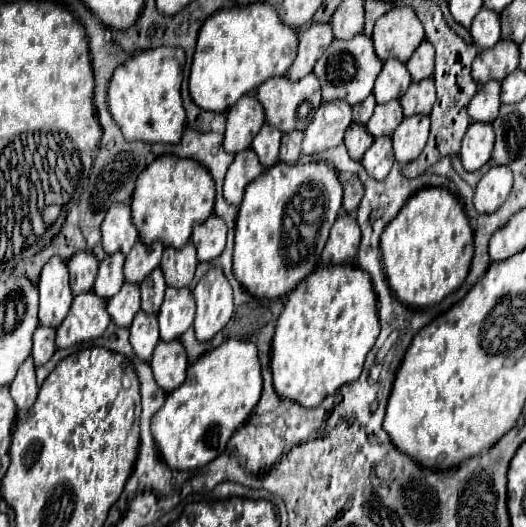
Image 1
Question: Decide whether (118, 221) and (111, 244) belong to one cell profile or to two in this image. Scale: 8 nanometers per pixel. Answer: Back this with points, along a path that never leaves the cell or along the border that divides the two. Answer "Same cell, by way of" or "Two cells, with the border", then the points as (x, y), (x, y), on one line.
Same cell, by way of (118, 230)

